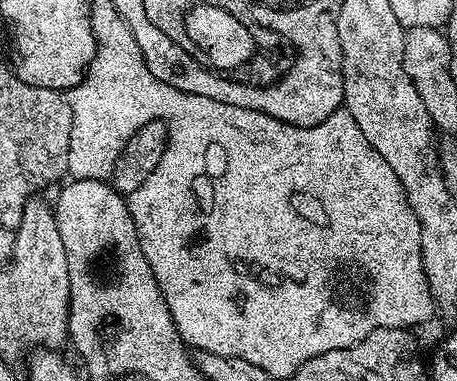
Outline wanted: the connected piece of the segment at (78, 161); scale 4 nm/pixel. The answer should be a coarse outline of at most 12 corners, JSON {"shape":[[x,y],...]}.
{"shape":[[122,18],[66,94],[67,173],[125,200],[183,342],[275,305],[433,302],[419,220],[339,108],[306,129],[154,76]]}

